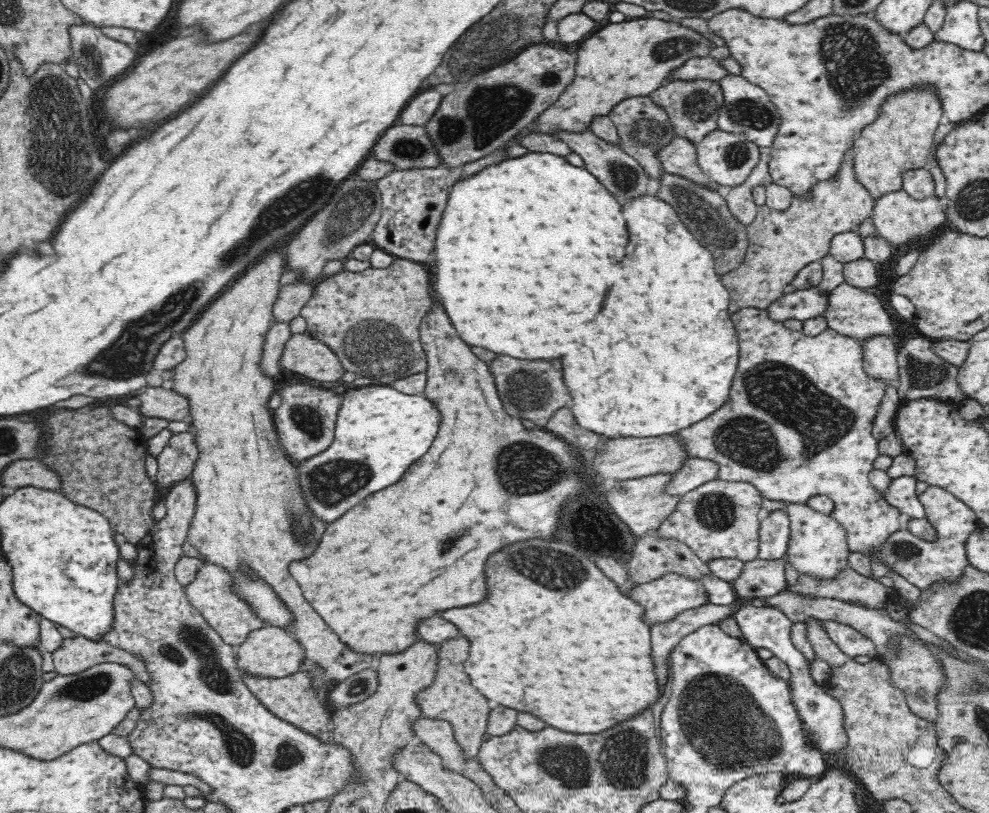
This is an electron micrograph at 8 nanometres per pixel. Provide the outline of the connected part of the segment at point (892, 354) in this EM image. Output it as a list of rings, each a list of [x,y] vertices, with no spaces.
[[[876,335],[860,340],[863,348],[863,367],[868,375],[886,384],[898,384],[898,346],[888,335]]]

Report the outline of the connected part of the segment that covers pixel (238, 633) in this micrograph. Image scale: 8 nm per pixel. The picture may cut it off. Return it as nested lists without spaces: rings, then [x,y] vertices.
[[[209,563],[202,565],[196,576],[185,586],[185,593],[190,603],[202,614],[205,621],[230,646],[240,646],[250,632],[265,626],[260,619],[254,617],[250,607],[235,594],[229,591],[229,572],[224,567]]]

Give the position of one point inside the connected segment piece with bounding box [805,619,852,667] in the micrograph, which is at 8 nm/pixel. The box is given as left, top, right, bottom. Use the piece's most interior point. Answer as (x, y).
(827, 651)

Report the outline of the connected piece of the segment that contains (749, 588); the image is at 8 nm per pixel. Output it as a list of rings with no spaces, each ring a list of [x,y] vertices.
[[[754,559],[744,562],[738,576],[731,581],[738,598],[755,599],[776,596],[789,589],[780,560]]]

